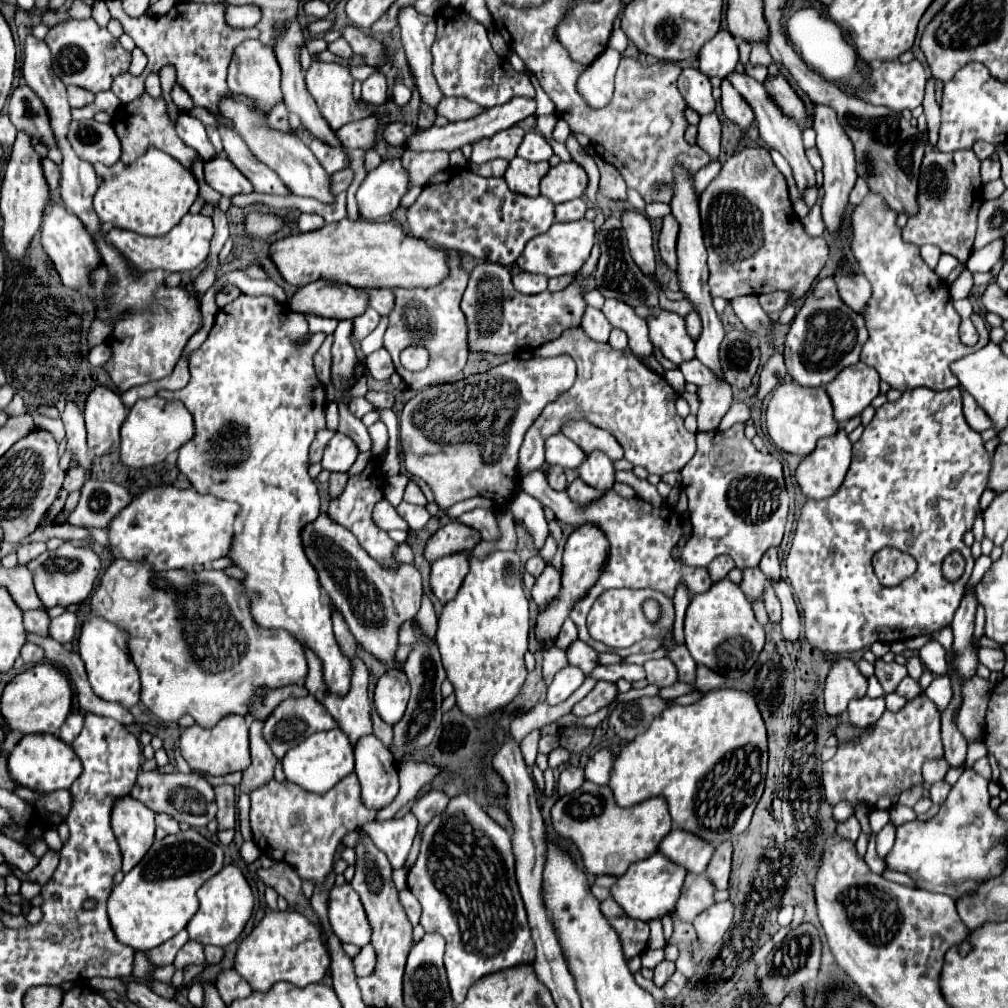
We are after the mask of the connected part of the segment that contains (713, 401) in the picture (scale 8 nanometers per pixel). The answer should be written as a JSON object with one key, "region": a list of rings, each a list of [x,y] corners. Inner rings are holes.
{"region":[[[698,359],[682,363],[680,371],[684,373],[686,381],[698,387],[698,431],[718,431],[722,417],[732,405],[732,387],[726,381],[720,381],[720,377]]]}

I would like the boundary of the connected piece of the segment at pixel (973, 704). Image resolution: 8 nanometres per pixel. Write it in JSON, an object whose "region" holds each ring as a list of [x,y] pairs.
{"region":[[[980,677],[968,679],[968,683],[964,683],[964,701],[958,713],[958,727],[968,741],[980,737],[984,729],[984,715],[986,715],[990,691],[992,691],[992,683]]]}

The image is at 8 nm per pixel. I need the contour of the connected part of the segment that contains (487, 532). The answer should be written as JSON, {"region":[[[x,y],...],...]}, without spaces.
{"region":[[[472,509],[468,513],[462,513],[458,517],[460,523],[474,527],[484,539],[496,539],[496,521],[494,521],[494,511],[490,509]]]}

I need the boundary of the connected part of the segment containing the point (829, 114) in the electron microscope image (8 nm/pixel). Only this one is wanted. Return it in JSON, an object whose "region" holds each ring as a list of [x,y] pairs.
{"region":[[[814,105],[814,119],[812,119],[812,127],[816,129],[818,137],[816,137],[816,149],[820,151],[820,157],[824,161],[824,203],[822,203],[822,217],[826,223],[828,231],[836,231],[844,209],[848,205],[848,193],[852,191],[854,183],[856,183],[856,159],[854,159],[854,145],[848,139],[848,135],[844,133],[842,125],[836,119],[836,111],[832,111],[830,107],[820,107]]]}

